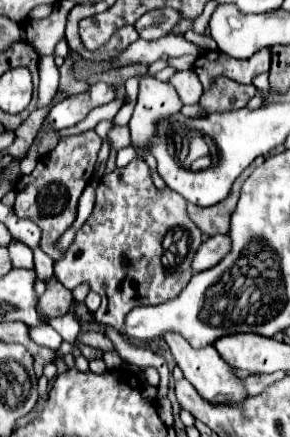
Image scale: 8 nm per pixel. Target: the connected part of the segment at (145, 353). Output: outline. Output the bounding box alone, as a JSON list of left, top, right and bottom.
[107,327,171,398]

